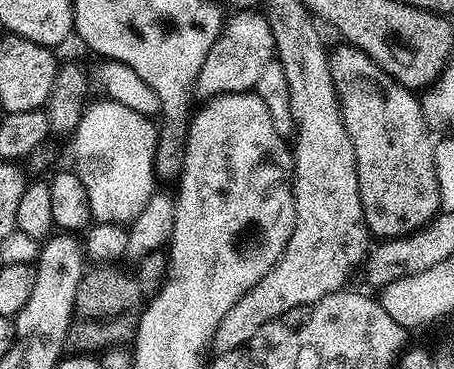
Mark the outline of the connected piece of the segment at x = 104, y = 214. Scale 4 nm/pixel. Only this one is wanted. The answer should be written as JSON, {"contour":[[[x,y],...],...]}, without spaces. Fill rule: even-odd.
{"contour":[[[109,99],[87,104],[72,134],[78,177],[88,191],[92,218],[98,223],[129,223],[144,211],[144,203],[156,191],[154,148],[157,124],[149,117]]]}

